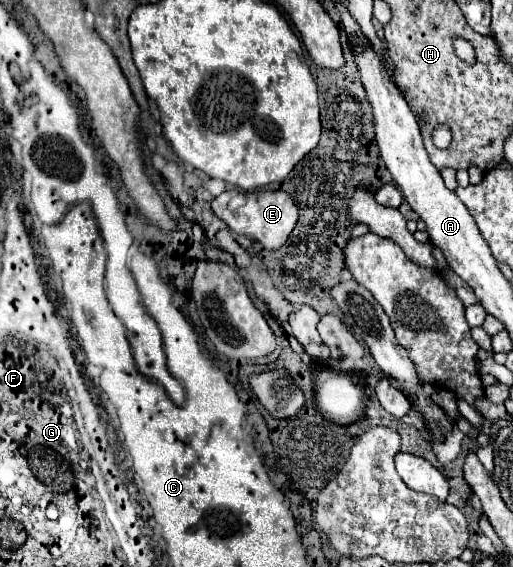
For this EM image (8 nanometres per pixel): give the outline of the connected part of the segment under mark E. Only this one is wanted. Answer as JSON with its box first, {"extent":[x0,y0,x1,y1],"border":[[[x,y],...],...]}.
{"extent":[211,189,297,249],"border":[[[227,189],[223,195],[215,197],[211,203],[213,213],[227,223],[227,227],[237,233],[259,241],[265,249],[281,247],[291,235],[297,223],[297,205],[283,191],[251,191],[245,193],[241,189]]]}

